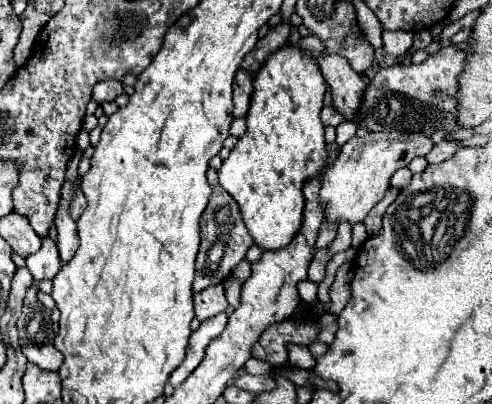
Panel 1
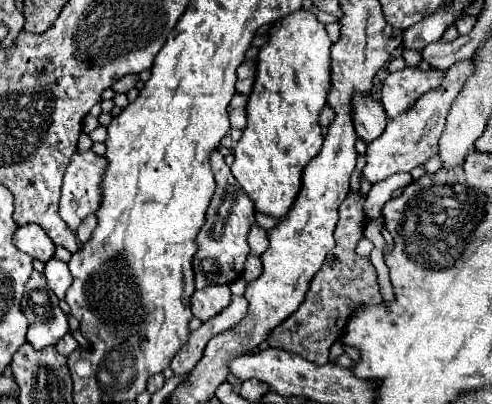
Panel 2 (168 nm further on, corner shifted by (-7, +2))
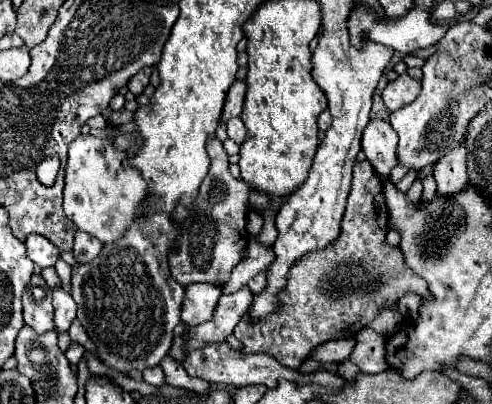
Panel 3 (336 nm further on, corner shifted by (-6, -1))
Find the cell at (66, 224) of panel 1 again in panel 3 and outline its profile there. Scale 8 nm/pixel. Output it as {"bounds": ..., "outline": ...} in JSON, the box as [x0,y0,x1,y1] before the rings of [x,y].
{"bounds":[64,135,148,244],"outline":[[[78,135],[68,151],[64,177],[66,217],[70,217],[78,229],[96,237],[102,244],[112,243],[122,237],[148,193],[148,185],[140,173],[128,167],[126,153],[116,151],[104,141],[106,139],[98,139],[94,135]]]}

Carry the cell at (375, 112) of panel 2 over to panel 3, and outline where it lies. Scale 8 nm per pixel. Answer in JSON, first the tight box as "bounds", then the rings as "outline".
{"bounds":[362,119,398,179],"outline":[[[372,119],[362,135],[362,151],[374,169],[388,179],[396,163],[396,143],[398,135],[384,119]]]}

